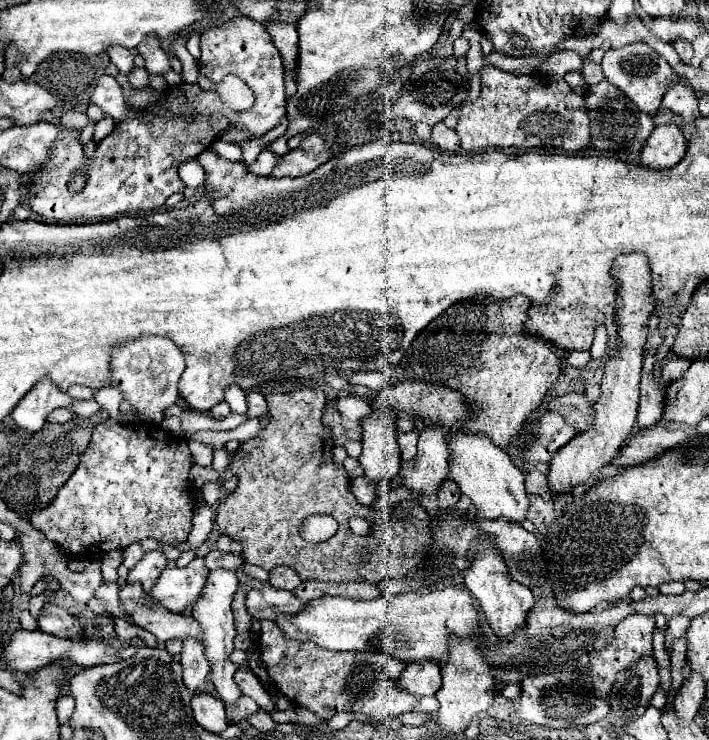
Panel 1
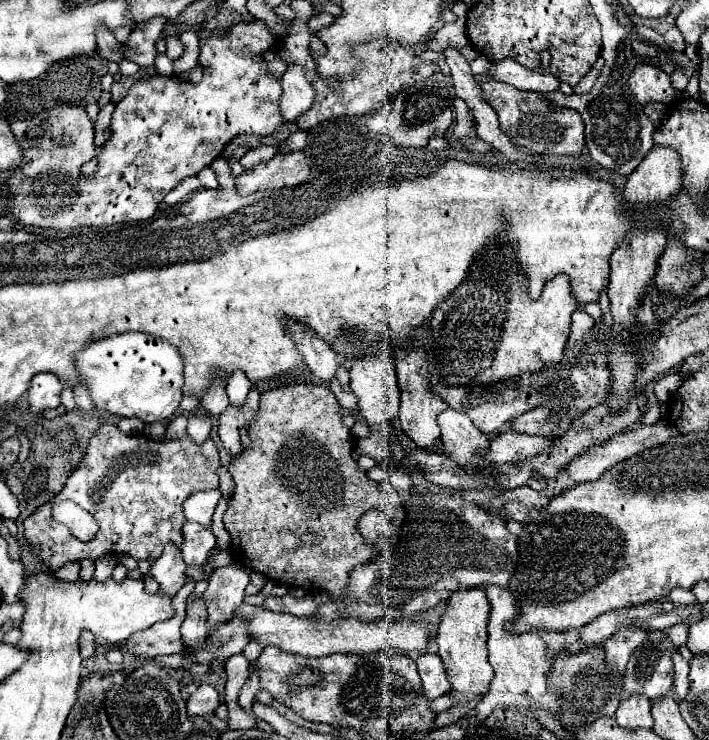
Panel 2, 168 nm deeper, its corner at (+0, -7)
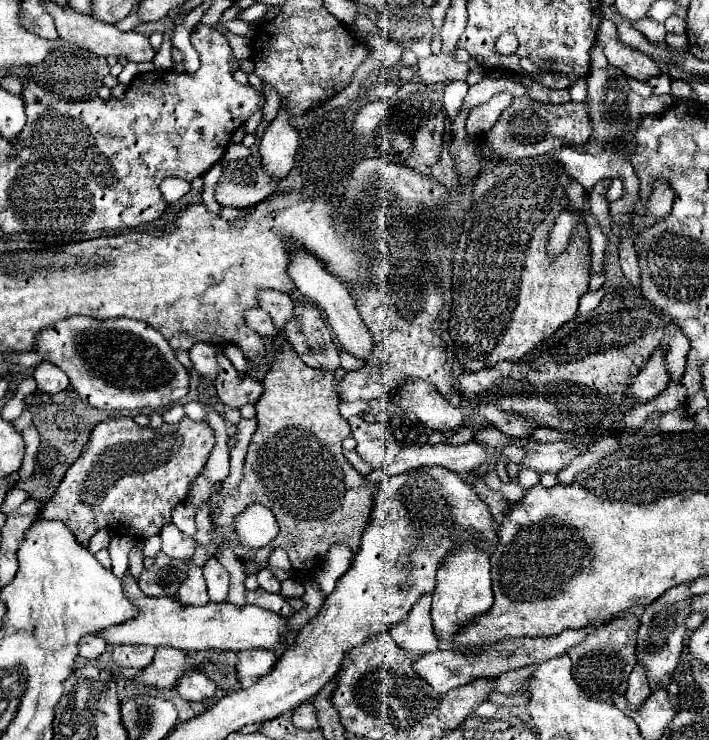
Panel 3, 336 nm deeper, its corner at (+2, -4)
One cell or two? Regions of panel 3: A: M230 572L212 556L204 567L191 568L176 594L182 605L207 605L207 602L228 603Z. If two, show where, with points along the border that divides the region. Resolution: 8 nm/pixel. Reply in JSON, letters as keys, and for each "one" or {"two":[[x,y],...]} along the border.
{"A":{"two":[[202,568],[205,584],[209,600]]}}

